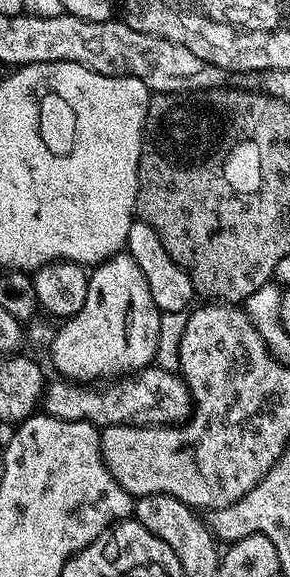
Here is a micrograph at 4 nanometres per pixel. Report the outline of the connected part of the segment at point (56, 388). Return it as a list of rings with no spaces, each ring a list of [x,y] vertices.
[[[151,366],[144,370],[133,372],[122,378],[111,379],[106,383],[87,384],[71,382],[68,379],[56,378],[45,387],[42,399],[43,411],[56,419],[88,422],[104,429],[108,426],[171,426],[186,422],[194,409],[192,394],[179,373],[172,370]]]

